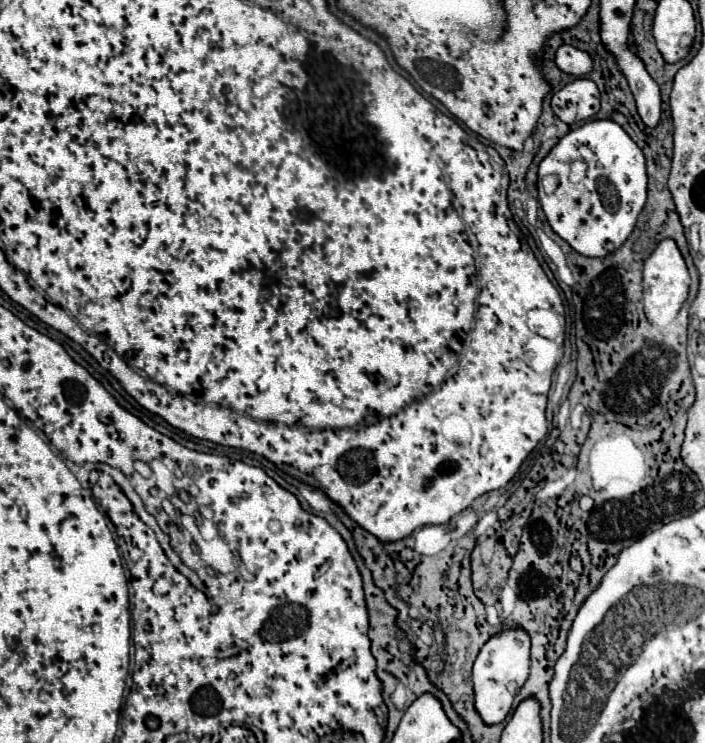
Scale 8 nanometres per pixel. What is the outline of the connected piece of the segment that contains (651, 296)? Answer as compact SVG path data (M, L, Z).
M661 240L655 252L645 260L643 268L643 306L645 316L653 326L665 326L675 320L689 294L689 272L685 260L673 240Z

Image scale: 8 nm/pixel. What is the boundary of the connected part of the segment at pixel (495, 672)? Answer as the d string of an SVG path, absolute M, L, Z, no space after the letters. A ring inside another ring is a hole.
M505 628L491 636L483 644L473 664L473 686L475 686L475 708L487 724L499 724L505 720L513 706L513 698L529 676L529 648L531 640L523 628Z

